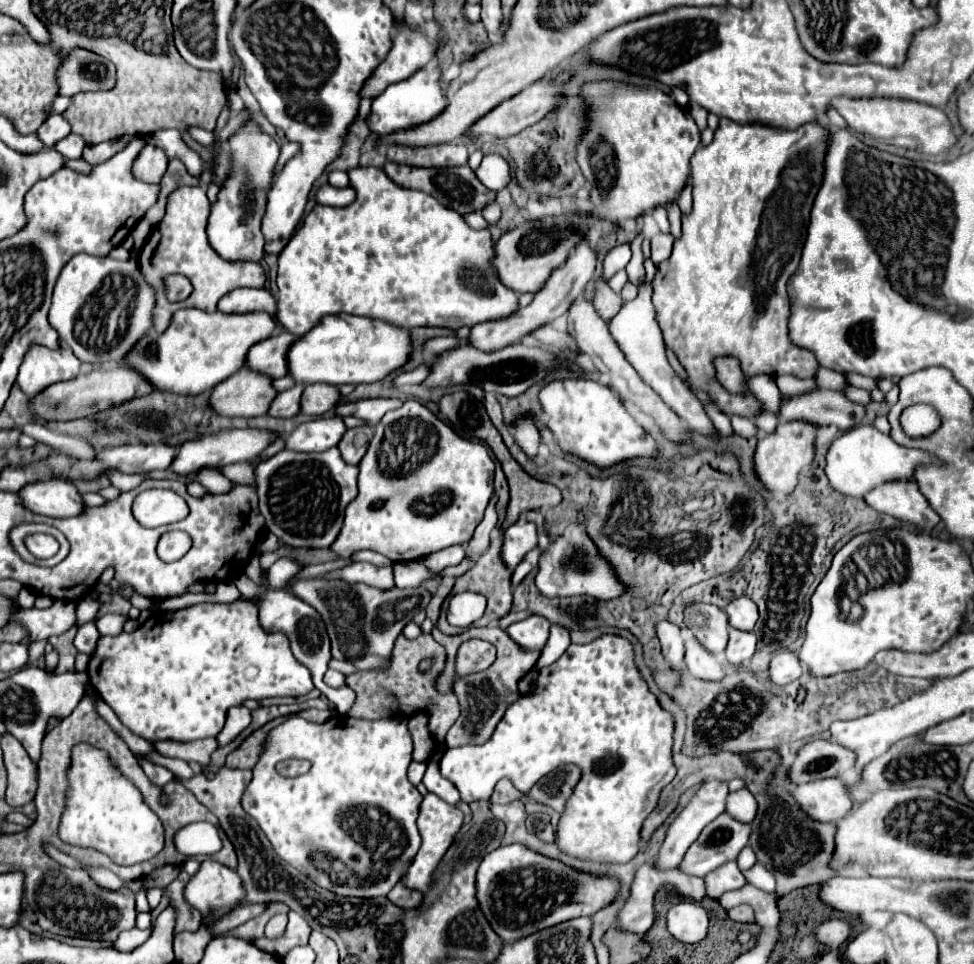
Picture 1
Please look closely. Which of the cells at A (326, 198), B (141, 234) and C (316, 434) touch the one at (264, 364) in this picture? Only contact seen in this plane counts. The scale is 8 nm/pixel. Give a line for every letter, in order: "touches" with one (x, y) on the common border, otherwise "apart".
A: apart
B: apart
C: apart

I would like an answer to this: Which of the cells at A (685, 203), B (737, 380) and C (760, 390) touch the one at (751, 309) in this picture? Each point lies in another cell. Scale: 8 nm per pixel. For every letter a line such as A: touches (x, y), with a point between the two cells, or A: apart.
A: touches (692, 199)
B: touches (717, 378)
C: touches (756, 399)

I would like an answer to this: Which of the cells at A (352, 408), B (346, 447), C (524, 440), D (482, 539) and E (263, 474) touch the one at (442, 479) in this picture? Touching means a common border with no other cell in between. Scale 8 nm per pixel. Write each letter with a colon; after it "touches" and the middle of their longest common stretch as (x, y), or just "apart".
A: touches (388, 411)
B: touches (368, 445)
C: apart
D: touches (480, 519)
E: touches (347, 506)

